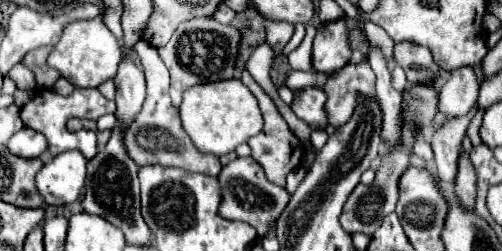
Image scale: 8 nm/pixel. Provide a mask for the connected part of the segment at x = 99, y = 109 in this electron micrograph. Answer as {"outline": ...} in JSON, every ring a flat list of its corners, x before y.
{"outline":[[74,88,74,92,70,96,60,96,54,90,38,90,32,100,22,106,20,110,20,118,22,122,32,128,38,130,46,136,48,140,48,152,52,156,58,156,66,150,80,150,88,160,96,156,96,134,88,132,88,130,80,130,80,132,70,132,66,128,66,122,70,118,90,118,96,120,104,114,114,114,116,104,112,100,106,100,98,88]]}

